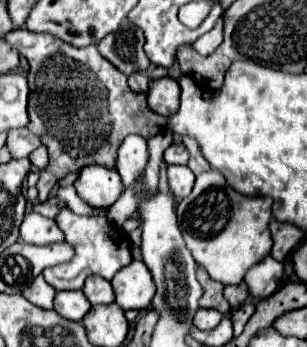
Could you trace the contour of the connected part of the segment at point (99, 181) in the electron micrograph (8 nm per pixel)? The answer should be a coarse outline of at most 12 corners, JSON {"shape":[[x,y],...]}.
{"shape":[[86,165],[74,181],[92,207],[110,207],[124,191],[116,171]]}

